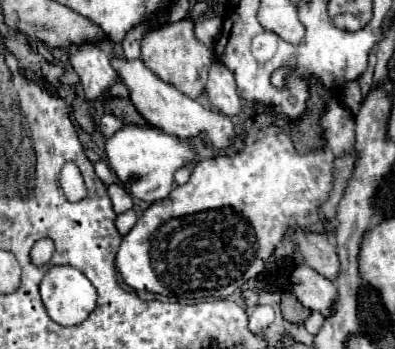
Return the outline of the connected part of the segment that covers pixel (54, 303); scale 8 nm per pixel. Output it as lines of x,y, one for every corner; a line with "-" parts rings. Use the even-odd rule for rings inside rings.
53,266
41,281
41,297
53,321
59,325
77,325
95,309
97,291
77,269

